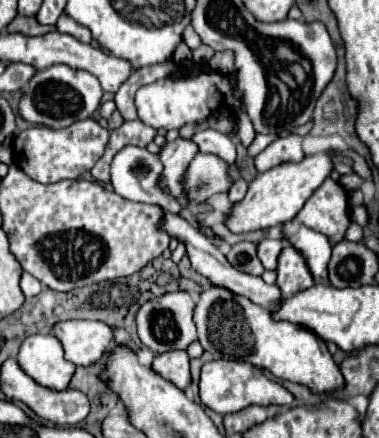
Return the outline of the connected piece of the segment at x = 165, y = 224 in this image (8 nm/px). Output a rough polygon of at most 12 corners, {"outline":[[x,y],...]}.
{"outline":[[163,212],[159,228],[185,244],[193,270],[213,286],[273,310],[277,286],[235,270],[185,218]]}

